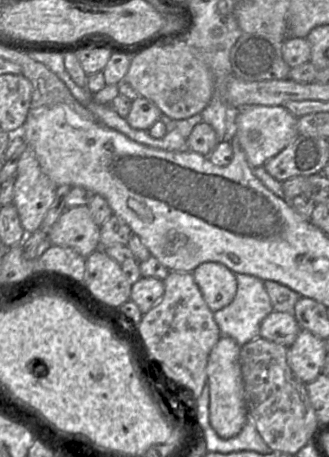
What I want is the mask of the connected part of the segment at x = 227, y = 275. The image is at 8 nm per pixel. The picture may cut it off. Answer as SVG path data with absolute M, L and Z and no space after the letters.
M205 262L199 265L192 275L206 304L213 313L228 306L235 298L236 274L225 265L217 262Z

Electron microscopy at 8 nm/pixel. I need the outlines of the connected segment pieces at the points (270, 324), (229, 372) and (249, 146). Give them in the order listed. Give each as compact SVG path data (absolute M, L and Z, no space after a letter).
M273 311L262 321L260 337L288 348L295 342L300 330L294 316Z
M222 335L212 348L206 366L209 384L209 421L211 427L222 439L237 436L244 427L248 416L240 369L240 348L241 346L234 339Z
M254 105L240 109L236 117L236 139L245 152L247 161L252 168L263 166L269 159L276 156L298 136L298 118L284 106Z

